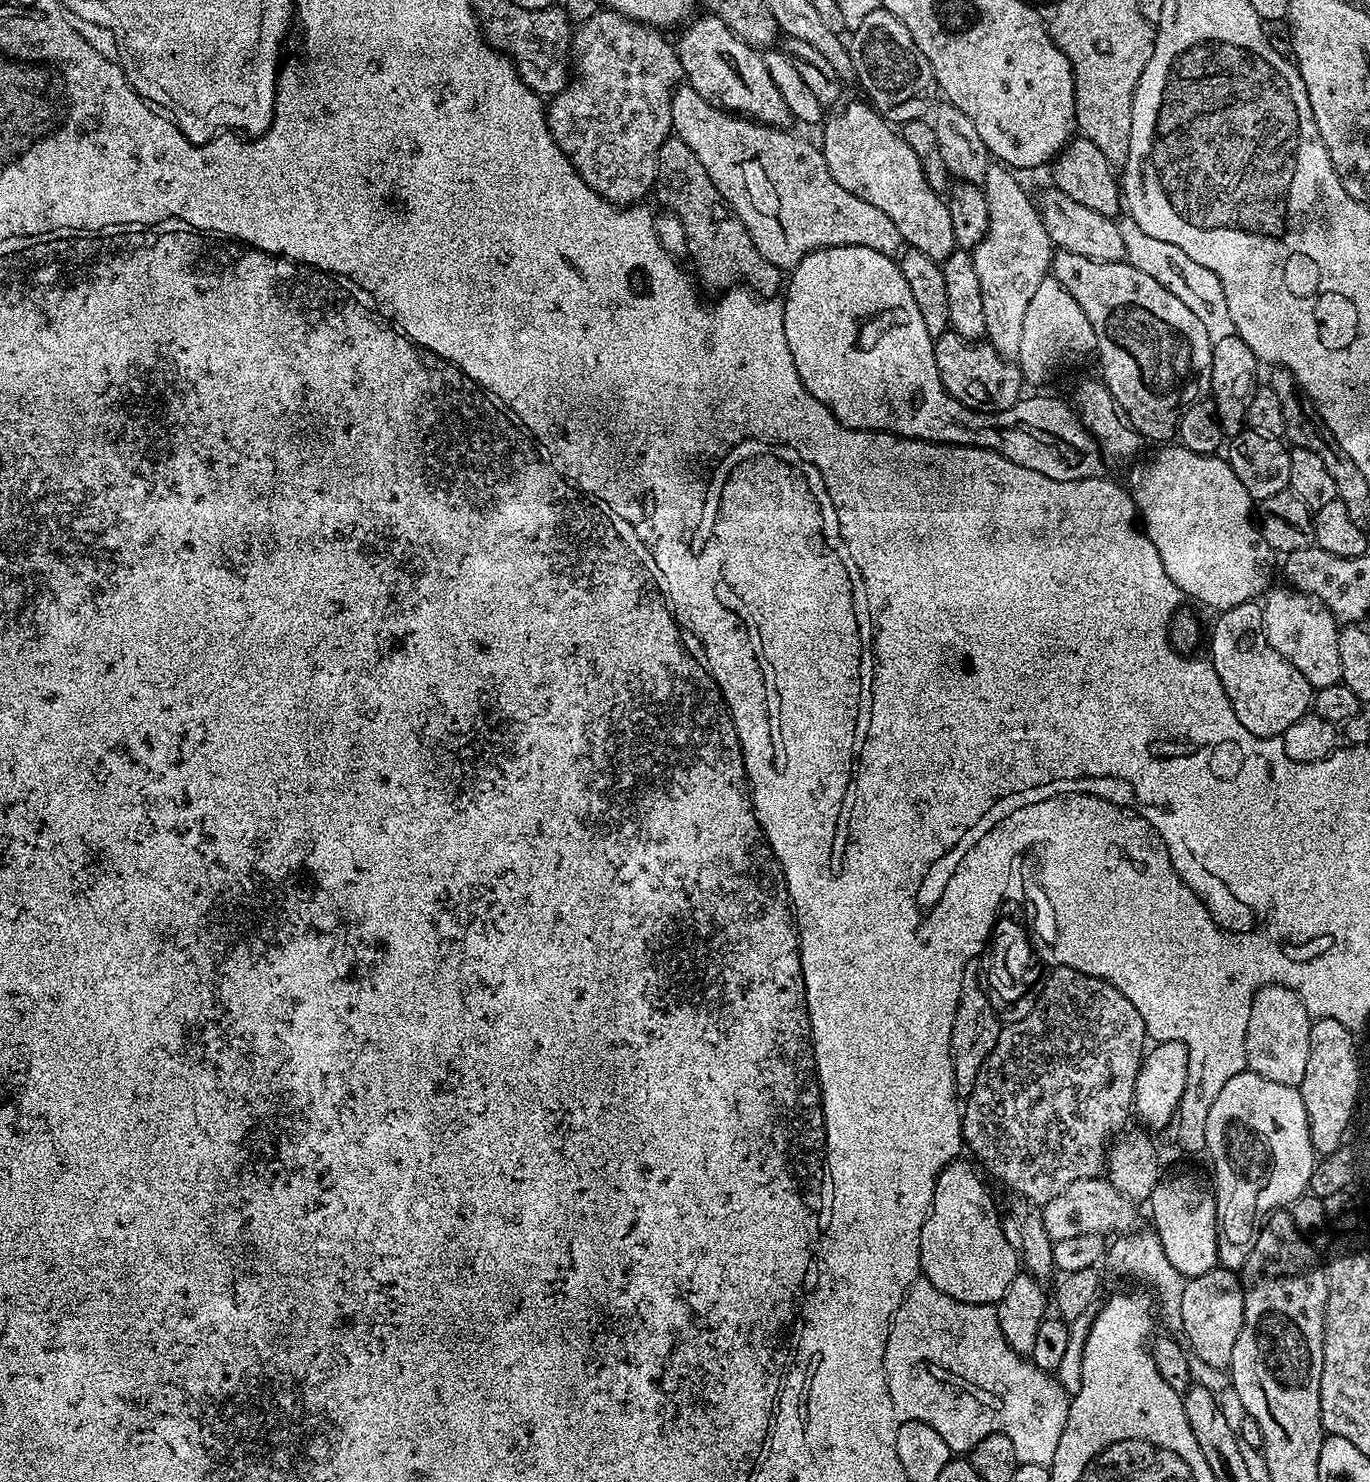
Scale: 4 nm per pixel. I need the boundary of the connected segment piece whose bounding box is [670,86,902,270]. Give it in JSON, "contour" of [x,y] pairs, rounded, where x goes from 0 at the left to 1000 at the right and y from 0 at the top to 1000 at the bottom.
{"contour":[[[501,58],[494,59],[491,62],[489,80],[491,90],[496,92],[504,101],[507,101],[515,117],[518,117],[518,123],[524,126],[524,131],[527,131],[527,134],[534,139],[534,145],[545,152],[550,166],[553,166],[553,171],[556,171],[556,174],[559,174],[559,177],[566,181],[581,181],[585,174],[599,167],[632,166],[650,173],[653,173],[658,169],[658,163],[653,149],[644,144],[641,139],[620,131],[620,128],[615,128],[603,112],[601,102],[596,98],[595,100],[591,95],[580,92],[578,88],[562,86],[560,84],[553,84],[550,81],[528,76],[518,72],[506,59]]]}

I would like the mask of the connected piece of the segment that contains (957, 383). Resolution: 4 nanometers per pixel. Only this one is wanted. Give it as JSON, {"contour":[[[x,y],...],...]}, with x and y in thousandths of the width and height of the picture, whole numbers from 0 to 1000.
{"contour":[[[694,223],[688,224],[682,229],[682,244],[685,244],[685,252],[688,255],[688,260],[692,267],[696,268],[702,274],[705,274],[709,278],[731,278],[737,277],[742,270],[745,269],[746,261],[745,251],[742,246],[736,241],[730,240],[728,236],[720,231],[714,229],[706,229]]]}

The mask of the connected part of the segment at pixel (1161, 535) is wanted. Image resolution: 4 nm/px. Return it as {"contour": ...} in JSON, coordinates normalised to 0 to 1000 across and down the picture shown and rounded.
{"contour":[[[861,298],[845,302],[847,303],[839,310],[831,311],[833,313],[824,320],[822,329],[829,340],[836,360],[842,366],[842,371],[845,371],[851,387],[854,387],[854,393],[857,393],[866,404],[868,402],[887,412],[913,408],[922,403],[927,397],[926,391],[928,389],[930,373],[919,360],[915,353],[915,338],[909,328],[904,325],[904,320],[901,320],[896,310],[888,306],[878,308]]]}

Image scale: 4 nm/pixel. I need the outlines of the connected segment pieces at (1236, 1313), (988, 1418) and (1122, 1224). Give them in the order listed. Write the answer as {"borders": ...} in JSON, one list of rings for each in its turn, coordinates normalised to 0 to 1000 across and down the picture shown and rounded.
{"borders":[[[[884,856],[880,860],[871,861],[865,866],[863,873],[863,901],[869,914],[872,917],[874,915],[880,922],[896,924],[899,921],[901,906],[904,906],[907,889],[908,867],[906,862],[897,856]]],[[[670,862],[663,868],[660,877],[655,881],[655,884],[651,888],[651,892],[648,894],[648,905],[645,912],[645,926],[650,938],[650,943],[653,946],[653,951],[658,959],[669,958],[676,960],[676,962],[682,962],[682,966],[688,970],[688,973],[693,976],[696,981],[706,981],[709,976],[717,970],[728,966],[734,970],[740,976],[740,981],[745,988],[754,988],[755,989],[767,989],[769,984],[769,978],[772,978],[772,973],[775,970],[775,965],[778,965],[778,957],[780,956],[780,940],[777,939],[773,930],[767,926],[762,926],[753,917],[748,916],[745,913],[741,912],[731,903],[731,899],[728,895],[727,889],[727,880],[706,880],[693,876],[693,873],[688,873],[677,864]]],[[[805,793],[790,795],[761,813],[763,831],[769,838],[798,833],[823,833],[830,828],[830,813]]]]}

